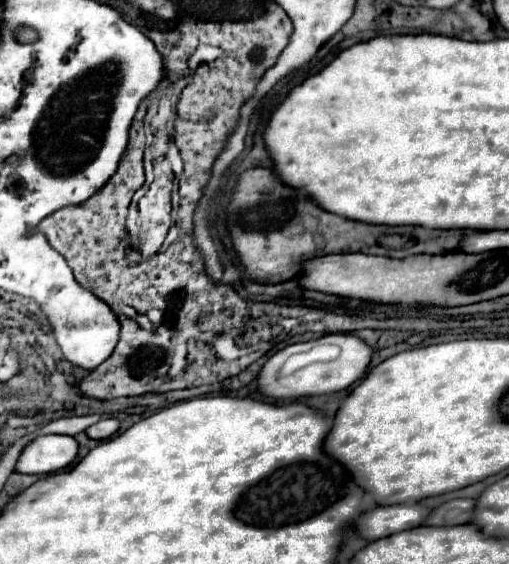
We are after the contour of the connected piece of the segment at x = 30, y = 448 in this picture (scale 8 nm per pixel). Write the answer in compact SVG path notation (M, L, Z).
M38 436L20 454L16 472L20 474L52 474L74 462L78 444L68 436Z

